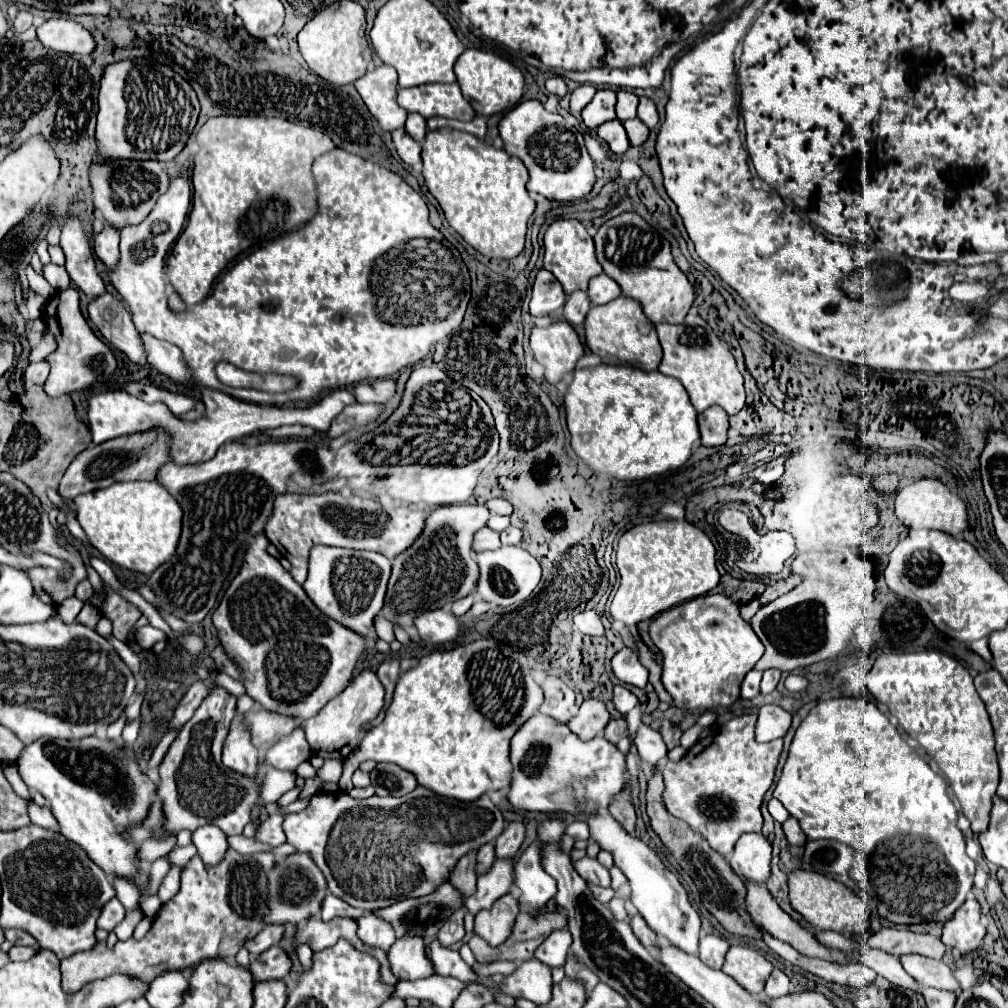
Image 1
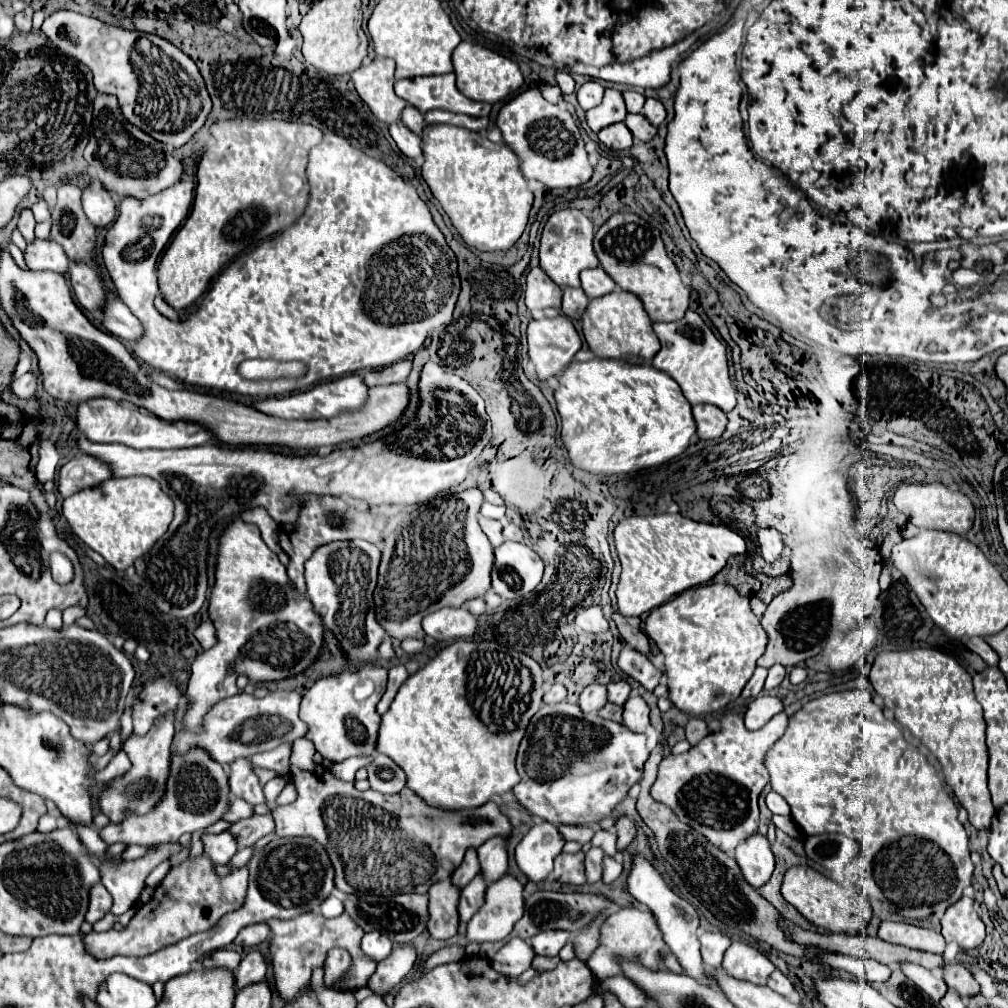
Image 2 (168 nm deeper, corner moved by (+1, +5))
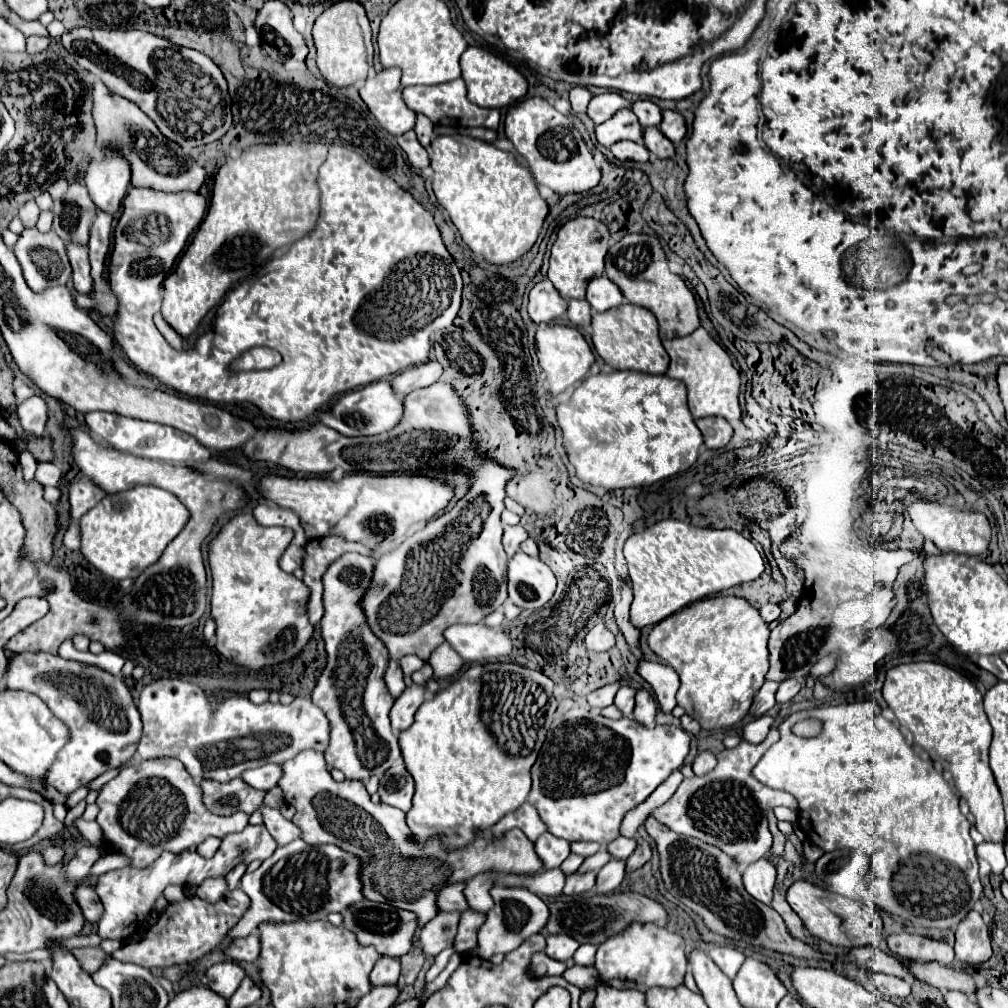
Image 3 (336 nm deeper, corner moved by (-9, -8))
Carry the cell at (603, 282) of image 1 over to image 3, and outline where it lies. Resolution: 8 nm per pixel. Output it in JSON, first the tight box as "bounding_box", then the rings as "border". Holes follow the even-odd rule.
{"bounding_box":[587,276,623,312],"border":[[[599,276],[587,286],[587,302],[595,312],[605,312],[617,308],[623,302],[623,294],[607,276]]]}

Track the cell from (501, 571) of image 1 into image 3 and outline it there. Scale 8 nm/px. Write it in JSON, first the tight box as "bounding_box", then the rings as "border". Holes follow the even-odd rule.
{"bounding_box":[507,552,557,610],"border":[[[517,552],[509,560],[507,592],[515,606],[529,610],[543,608],[551,600],[555,586],[557,580],[551,568],[539,558],[527,556],[525,552]]]}

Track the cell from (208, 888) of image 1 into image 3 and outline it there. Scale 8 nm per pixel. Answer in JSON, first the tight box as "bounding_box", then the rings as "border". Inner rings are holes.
{"bounding_box":[111,888,251,968],"border":[[[235,888],[229,892],[223,900],[217,904],[205,902],[199,896],[187,896],[181,902],[171,902],[159,922],[145,934],[143,940],[131,942],[115,950],[111,956],[121,962],[131,962],[131,964],[141,964],[143,968],[153,968],[153,966],[173,966],[173,964],[185,964],[185,962],[195,962],[203,958],[207,952],[211,952],[223,936],[241,920],[241,916],[247,912],[251,900],[249,896],[241,890]]]}

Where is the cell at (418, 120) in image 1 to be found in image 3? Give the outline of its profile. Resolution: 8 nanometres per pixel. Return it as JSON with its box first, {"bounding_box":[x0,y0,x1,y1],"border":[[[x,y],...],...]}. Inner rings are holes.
{"bounding_box":[415,114,433,148],"border":[[[417,114],[415,134],[417,134],[419,142],[421,142],[425,148],[429,148],[429,144],[431,144],[431,138],[433,138],[433,122],[431,122],[427,116],[423,116],[423,114]]]}

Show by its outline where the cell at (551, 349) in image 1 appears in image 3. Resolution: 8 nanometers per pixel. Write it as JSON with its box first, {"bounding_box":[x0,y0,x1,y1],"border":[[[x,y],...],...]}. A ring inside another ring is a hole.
{"bounding_box":[535,324,595,396],"border":[[[559,324],[541,326],[535,334],[535,348],[537,348],[539,366],[547,374],[549,392],[553,396],[557,396],[559,392],[567,390],[569,386],[577,384],[577,382],[581,382],[587,376],[589,366],[595,362],[595,356],[591,352],[589,344],[585,342],[585,338],[573,326],[559,326]]]}

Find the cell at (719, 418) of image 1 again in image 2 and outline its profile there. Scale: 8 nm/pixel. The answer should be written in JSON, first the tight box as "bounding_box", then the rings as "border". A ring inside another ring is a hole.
{"bounding_box":[693,405,727,439],"border":[[[695,405],[693,417],[697,423],[697,435],[701,439],[719,439],[725,431],[727,417],[715,405]]]}

